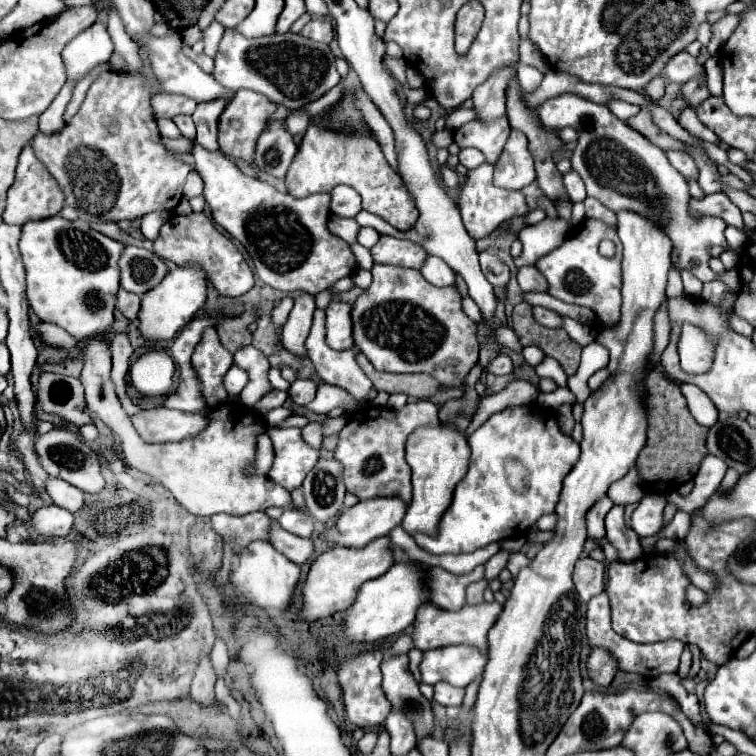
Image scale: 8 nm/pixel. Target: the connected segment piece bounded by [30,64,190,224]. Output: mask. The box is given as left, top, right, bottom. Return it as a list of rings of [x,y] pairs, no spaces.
[[[146,64],[140,76],[126,72],[102,72],[98,80],[94,80],[94,84],[88,88],[80,110],[60,132],[38,132],[30,140],[34,154],[56,178],[60,190],[66,196],[66,204],[78,210],[80,220],[90,224],[120,222],[142,218],[144,214],[156,210],[174,210],[178,206],[190,166],[176,160],[172,152],[162,144],[156,118],[150,106],[150,94],[154,92],[160,92],[160,86],[156,86],[156,78],[152,78],[152,70]]]

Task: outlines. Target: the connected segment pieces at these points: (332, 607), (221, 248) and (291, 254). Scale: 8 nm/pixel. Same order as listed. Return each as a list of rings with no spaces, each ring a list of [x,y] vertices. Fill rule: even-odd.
[[[388,536],[368,542],[364,548],[346,548],[346,546],[330,548],[328,552],[320,554],[316,562],[310,566],[304,592],[302,592],[302,602],[304,602],[302,616],[316,620],[316,618],[326,618],[346,610],[356,600],[360,586],[368,580],[374,580],[386,574],[392,564],[394,564],[392,542]]]
[[[188,214],[188,216],[170,218],[164,224],[160,238],[156,240],[156,254],[162,260],[174,262],[176,266],[186,264],[186,260],[200,264],[208,274],[208,282],[212,282],[212,286],[224,296],[240,296],[254,286],[254,274],[250,266],[244,262],[244,256],[238,252],[234,242],[226,238],[212,224],[212,220],[206,214]],[[180,256],[190,256],[190,258],[182,260]]]
[[[194,142],[190,154],[194,156],[196,172],[204,180],[204,198],[212,210],[212,218],[242,242],[262,282],[276,290],[318,294],[356,270],[350,244],[334,236],[326,226],[330,216],[330,194],[294,198],[276,192],[276,188],[258,178],[246,176],[220,150],[210,152]],[[278,198],[280,206],[276,206]]]

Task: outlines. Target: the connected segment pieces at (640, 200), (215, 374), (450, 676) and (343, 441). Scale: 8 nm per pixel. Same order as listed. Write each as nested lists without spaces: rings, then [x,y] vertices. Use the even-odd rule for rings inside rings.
[[[560,94],[554,98],[548,98],[544,102],[544,108],[540,104],[538,108],[540,122],[550,128],[558,130],[572,126],[580,132],[578,146],[572,152],[572,170],[580,174],[580,178],[586,184],[586,194],[600,200],[606,208],[618,212],[618,210],[632,210],[638,212],[658,224],[662,224],[664,232],[674,242],[674,248],[680,250],[680,258],[674,264],[678,270],[686,268],[690,270],[700,282],[712,282],[722,280],[728,284],[734,292],[742,288],[740,274],[724,272],[714,274],[708,266],[710,254],[708,248],[714,244],[720,244],[722,248],[730,248],[724,230],[726,224],[720,218],[694,218],[688,212],[688,184],[686,178],[670,166],[664,150],[658,146],[652,146],[640,132],[632,130],[626,122],[618,120],[608,106],[590,102],[578,94]]]
[[[204,332],[200,344],[192,354],[192,368],[196,370],[200,392],[206,404],[222,404],[228,394],[222,386],[222,378],[232,366],[232,354],[220,344],[216,332]]]
[[[446,646],[424,652],[420,666],[424,684],[434,686],[438,682],[446,682],[450,686],[466,688],[476,676],[484,672],[486,658],[476,648]]]
[[[418,400],[406,404],[402,410],[364,406],[352,414],[348,424],[338,434],[338,446],[334,458],[344,466],[344,484],[348,492],[354,492],[360,500],[374,496],[400,496],[406,504],[412,498],[410,466],[404,458],[404,446],[408,436],[420,426],[438,426],[438,406],[430,400]],[[374,464],[374,472],[366,472],[366,466]]]

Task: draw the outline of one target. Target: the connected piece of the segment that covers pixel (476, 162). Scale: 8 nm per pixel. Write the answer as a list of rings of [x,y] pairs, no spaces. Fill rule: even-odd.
[[[464,148],[458,154],[460,156],[460,164],[462,164],[462,152],[464,152],[464,166],[468,170],[472,170],[472,168],[476,168],[476,166],[480,166],[484,162],[484,154],[478,148]]]

